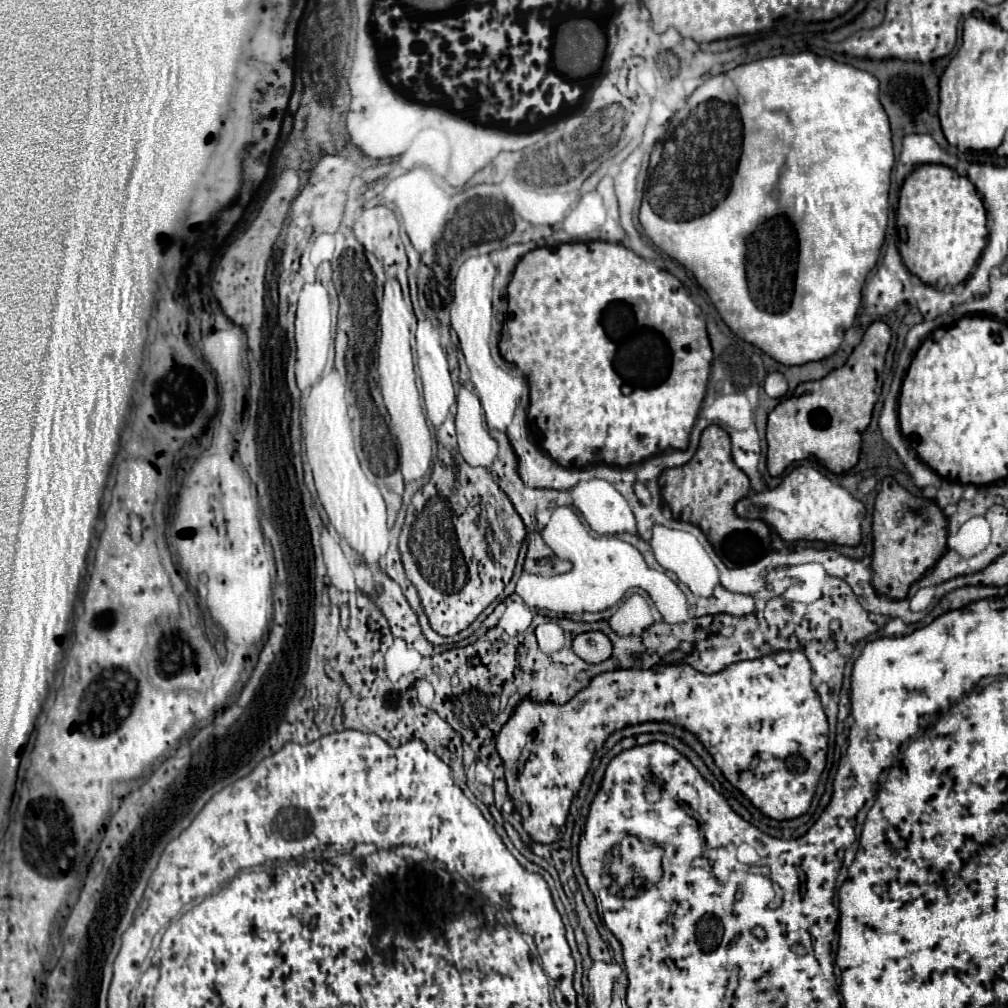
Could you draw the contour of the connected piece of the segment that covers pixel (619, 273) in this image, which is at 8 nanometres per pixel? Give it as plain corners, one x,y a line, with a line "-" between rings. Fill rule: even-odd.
592,241
592,243
562,243
558,247
540,247
528,251
516,265
514,275
508,283
508,321
502,325
500,353
506,361
518,365
530,383
530,409
528,409
528,431
532,441
548,455
570,469
582,469
592,463
606,463
614,467
628,467
640,463
646,457
656,455
666,447
684,449
688,435
698,417
700,403
706,393
706,381
710,375
712,347
706,331
706,319
698,305
690,299
684,285
668,271
658,269
654,263
638,257
634,251
620,243

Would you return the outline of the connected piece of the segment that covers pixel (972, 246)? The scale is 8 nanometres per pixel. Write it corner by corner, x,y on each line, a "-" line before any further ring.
924,163
918,165
904,181
900,189
900,203
898,203
898,219
896,223
900,227
906,227
908,239
900,243
900,255
904,259
904,265
926,285
932,285
936,289
954,287
962,283
970,271
974,269
988,237
986,229
986,209
982,205
982,199
978,197
974,185
968,177
958,175
954,169
946,165
932,165

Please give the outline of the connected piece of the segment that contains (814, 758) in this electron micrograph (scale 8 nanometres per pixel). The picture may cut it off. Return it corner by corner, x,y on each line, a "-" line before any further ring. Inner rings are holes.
794,651
788,653
788,657
790,661
786,665
778,665
774,655
752,661
738,661
714,675
704,675
690,665
658,665
648,671
618,669
594,677
590,685
566,705
534,703
524,699
496,739
498,755
506,767
506,777
510,781
510,797
516,805
516,811
522,815
524,831
536,843
550,845
560,841
564,835
564,823
570,811
570,803
576,797
596,753
588,749
588,745
604,745
610,733
646,721
672,723
690,731
714,757
714,763
724,773
724,777
738,791
742,791
750,799
750,803
764,815
776,821
796,819
804,815
810,807
818,779
826,765
828,721
818,693
810,683
812,669
806,655
802,651
-
526,743
532,743
530,761
514,777
512,763

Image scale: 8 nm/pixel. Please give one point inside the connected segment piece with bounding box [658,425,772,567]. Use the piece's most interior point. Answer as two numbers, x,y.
703,492

